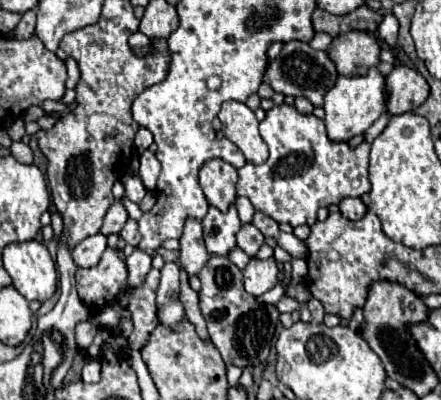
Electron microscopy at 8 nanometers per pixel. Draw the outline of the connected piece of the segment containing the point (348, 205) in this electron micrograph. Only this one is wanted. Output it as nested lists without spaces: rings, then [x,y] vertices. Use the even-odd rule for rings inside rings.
[[[344,198],[338,204],[338,208],[340,208],[342,216],[348,218],[348,220],[360,220],[366,214],[366,206],[360,198]]]

